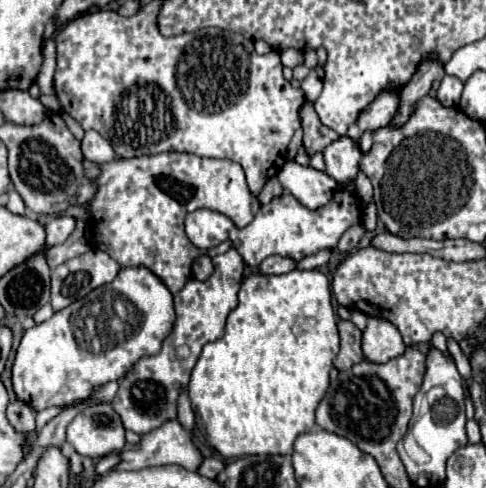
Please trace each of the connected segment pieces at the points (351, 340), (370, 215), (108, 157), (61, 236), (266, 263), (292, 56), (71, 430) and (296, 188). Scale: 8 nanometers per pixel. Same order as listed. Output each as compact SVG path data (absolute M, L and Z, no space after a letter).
M339 320L337 328L339 328L339 336L341 336L341 350L333 364L337 370L347 370L353 364L363 360L361 330L351 320Z
M373 201L371 206L367 206L365 212L363 212L363 226L367 228L367 232L373 232L375 224L377 224L377 207Z
M95 130L85 132L85 136L81 140L81 152L87 160L97 162L97 164L105 164L105 162L111 162L115 158L111 144Z
M73 216L51 218L45 226L49 226L49 232L47 232L47 246L63 244L63 242L69 238L69 234L75 230L75 218L73 218Z
M269 256L259 266L259 274L263 274L263 276L269 276L269 274L287 274L291 270L295 270L295 260L281 258L281 256Z
M295 48L281 50L281 62L283 62L283 66L295 68L295 66L303 64L303 52L301 50L295 50Z
M95 404L71 420L67 426L67 442L81 456L103 458L123 450L125 428L119 414L109 404Z
M287 162L277 176L281 186L311 210L327 204L337 188L337 182L325 172L297 162Z

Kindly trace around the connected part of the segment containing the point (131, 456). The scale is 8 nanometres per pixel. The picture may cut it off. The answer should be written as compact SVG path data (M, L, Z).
M167 420L159 428L141 436L139 448L127 454L121 454L121 470L139 470L147 466L179 464L195 472L203 456L193 444L191 432L181 426L179 420Z

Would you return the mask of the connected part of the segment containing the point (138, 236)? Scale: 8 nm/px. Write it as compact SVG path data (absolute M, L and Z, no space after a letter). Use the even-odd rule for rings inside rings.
M163 152L155 156L139 156L131 160L115 160L105 164L97 178L99 192L93 198L93 244L107 252L123 268L147 266L171 290L179 292L191 278L191 264L199 248L185 234L183 220L197 208L227 214L237 228L245 228L261 204L245 182L245 172L231 160L199 158L193 154Z

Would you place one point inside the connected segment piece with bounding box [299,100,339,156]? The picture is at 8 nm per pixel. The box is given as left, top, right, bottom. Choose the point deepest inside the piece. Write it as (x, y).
(317, 136)

